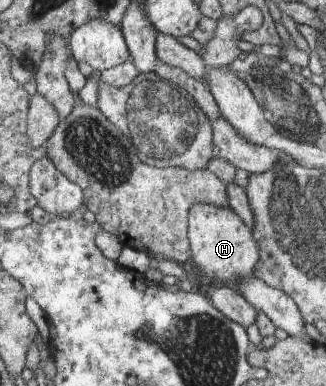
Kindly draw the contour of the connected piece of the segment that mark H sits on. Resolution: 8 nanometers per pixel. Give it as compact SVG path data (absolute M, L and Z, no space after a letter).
M198 202L193 205L187 220L187 244L191 248L191 261L194 264L191 269L197 271L209 284L221 285L234 284L243 277L253 275L261 258L261 247L253 230L243 222L243 219L233 211L232 207L217 207Z

